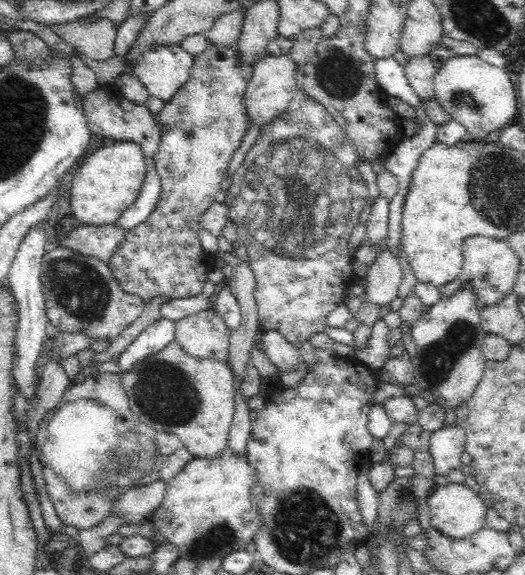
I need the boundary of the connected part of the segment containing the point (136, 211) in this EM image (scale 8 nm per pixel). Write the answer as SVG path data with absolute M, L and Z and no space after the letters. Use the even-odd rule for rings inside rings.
M145 157L144 163L146 165L146 177L141 186L139 196L137 196L135 203L113 223L113 226L121 228L124 232L132 230L138 224L143 223L151 215L159 201L161 181L159 175L157 175L154 157Z

